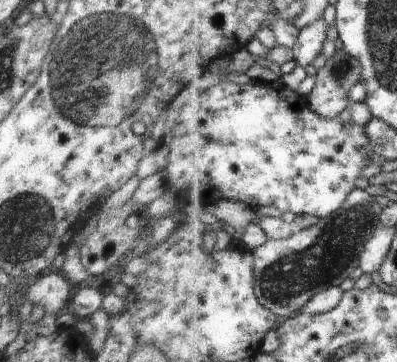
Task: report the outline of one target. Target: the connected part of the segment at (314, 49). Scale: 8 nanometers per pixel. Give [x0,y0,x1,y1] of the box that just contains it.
[293,17,328,67]

